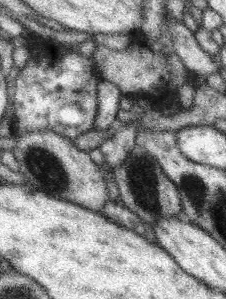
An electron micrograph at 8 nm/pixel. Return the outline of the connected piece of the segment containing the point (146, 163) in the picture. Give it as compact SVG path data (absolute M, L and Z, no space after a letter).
M134 146L122 164L112 168L118 193L122 203L141 221L155 224L160 217L178 217L181 212L181 201L176 185L164 175L158 162L140 146Z

